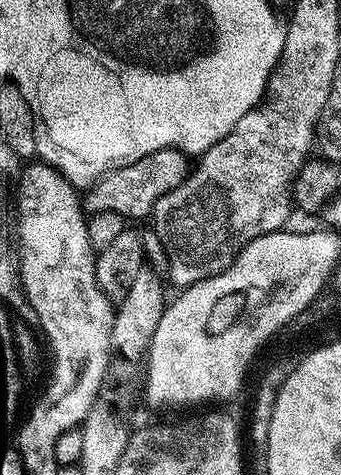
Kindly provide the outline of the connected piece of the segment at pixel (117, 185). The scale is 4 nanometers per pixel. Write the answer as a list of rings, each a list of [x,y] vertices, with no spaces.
[[[181,150],[151,152],[151,156],[143,156],[143,160],[135,160],[135,164],[127,164],[97,179],[84,195],[84,209],[93,216],[103,212],[115,212],[126,220],[148,219],[159,196],[167,196],[167,192],[179,188],[190,169],[190,159]]]

